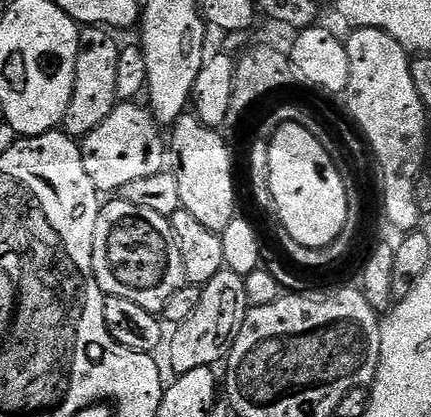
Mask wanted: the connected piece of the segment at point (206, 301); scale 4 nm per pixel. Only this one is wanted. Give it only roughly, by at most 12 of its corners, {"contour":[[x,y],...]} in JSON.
{"contour":[[223,268],[169,337],[172,374],[218,366],[249,308]]}

